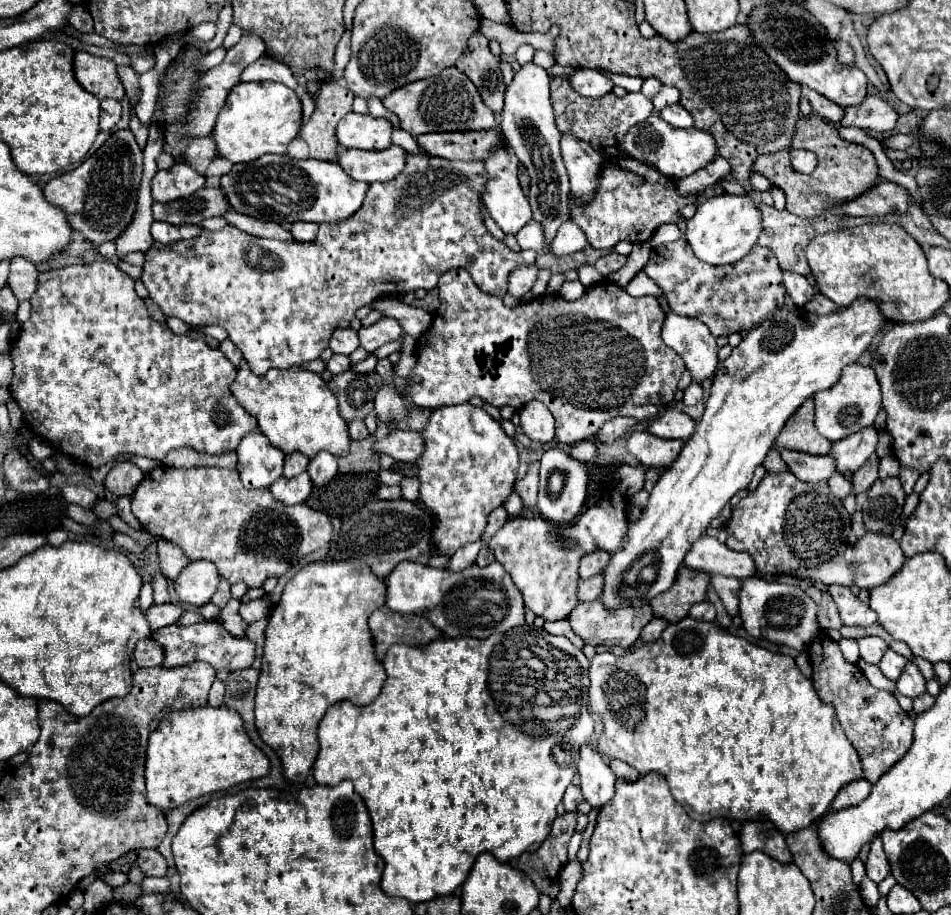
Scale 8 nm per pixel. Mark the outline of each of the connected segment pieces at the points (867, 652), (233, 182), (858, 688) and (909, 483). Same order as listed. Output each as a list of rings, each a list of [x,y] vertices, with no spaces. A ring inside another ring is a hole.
[[[864,636],[858,640],[860,644],[860,658],[864,658],[870,664],[878,664],[888,650],[888,644],[878,636]]]
[[[264,154],[262,158],[254,162],[244,162],[244,164],[234,164],[228,174],[220,178],[220,188],[224,196],[228,198],[228,204],[232,210],[246,214],[256,220],[264,222],[340,222],[348,216],[352,216],[364,200],[364,194],[368,190],[368,184],[356,182],[344,174],[342,166],[336,162],[324,162],[324,160],[296,160],[290,156],[276,156],[276,154]]]
[[[818,632],[808,648],[808,658],[812,664],[812,682],[816,692],[824,702],[832,702],[838,720],[862,758],[864,778],[876,784],[882,774],[886,774],[912,746],[914,720],[900,708],[894,694],[876,690],[856,664],[844,660],[836,640]]]
[[[902,466],[900,468],[900,482],[902,482],[902,488],[904,488],[904,492],[906,494],[912,494],[912,486],[916,484],[916,480],[918,480],[918,472],[916,470],[912,470],[912,468],[906,468],[906,466]]]

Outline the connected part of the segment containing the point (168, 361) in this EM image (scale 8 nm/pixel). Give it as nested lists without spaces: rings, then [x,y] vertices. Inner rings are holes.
[[[102,260],[102,262],[92,262],[92,264],[82,264],[82,266],[64,266],[64,268],[42,272],[38,276],[38,290],[30,298],[30,304],[32,304],[32,314],[22,324],[18,338],[10,346],[10,358],[14,362],[14,376],[10,382],[10,390],[26,422],[32,426],[32,430],[38,436],[46,438],[54,448],[68,454],[70,458],[86,466],[100,468],[120,452],[132,452],[132,454],[156,458],[156,460],[162,460],[170,450],[184,448],[184,446],[196,452],[204,452],[204,454],[224,454],[224,452],[234,452],[242,436],[256,428],[258,424],[256,418],[248,414],[236,402],[236,398],[232,398],[232,392],[228,388],[230,382],[234,382],[236,378],[236,368],[232,366],[232,362],[224,358],[224,354],[220,354],[218,348],[210,348],[202,338],[192,340],[188,336],[172,334],[164,322],[152,320],[144,306],[144,300],[134,290],[134,280],[126,272],[122,272],[118,266],[114,266],[112,262]]]

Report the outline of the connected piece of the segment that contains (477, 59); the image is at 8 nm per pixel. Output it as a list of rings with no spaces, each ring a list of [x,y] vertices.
[[[476,32],[468,40],[466,52],[456,62],[458,70],[464,72],[474,82],[474,86],[478,88],[478,92],[482,96],[482,102],[494,112],[496,118],[502,112],[504,90],[506,90],[502,74],[496,68],[498,62],[500,60],[490,54],[488,40],[480,32]]]

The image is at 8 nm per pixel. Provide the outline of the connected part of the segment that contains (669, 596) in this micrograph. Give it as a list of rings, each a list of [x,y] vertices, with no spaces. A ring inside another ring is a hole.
[[[680,566],[672,588],[652,598],[650,606],[656,616],[668,622],[678,622],[688,616],[694,604],[706,600],[708,584],[710,576],[706,572],[696,572],[692,568]]]

